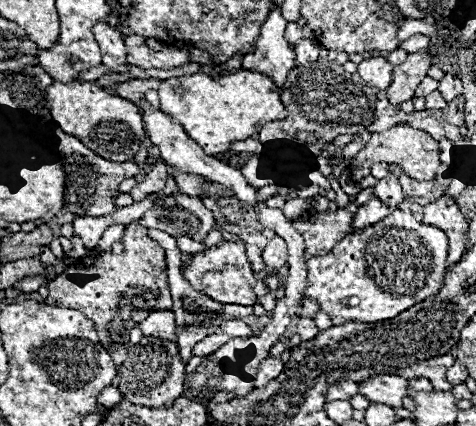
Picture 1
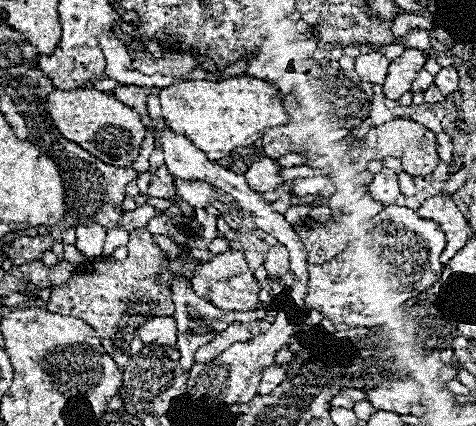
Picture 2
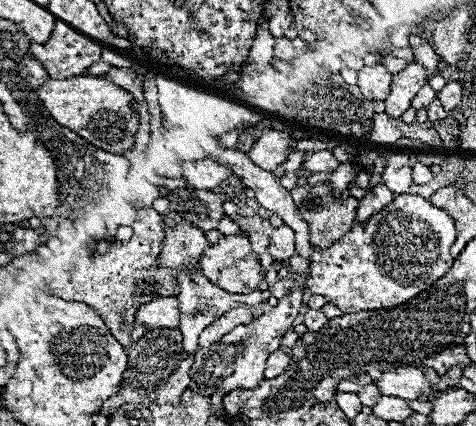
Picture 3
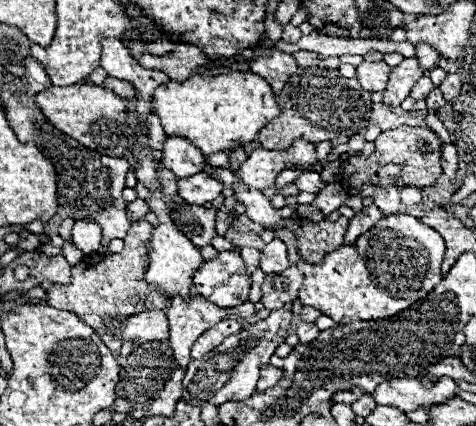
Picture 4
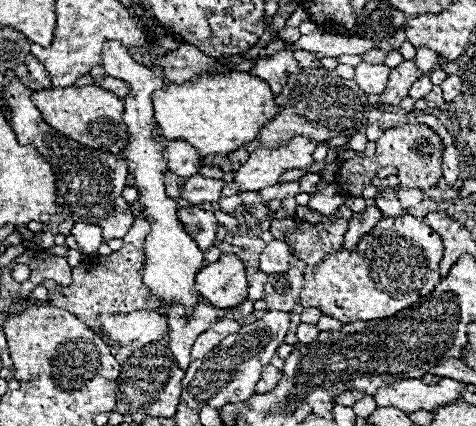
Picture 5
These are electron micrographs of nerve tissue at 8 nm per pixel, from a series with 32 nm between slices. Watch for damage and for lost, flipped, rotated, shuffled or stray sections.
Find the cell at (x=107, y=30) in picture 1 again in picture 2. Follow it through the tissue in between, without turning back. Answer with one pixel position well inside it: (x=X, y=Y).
(x=119, y=66)

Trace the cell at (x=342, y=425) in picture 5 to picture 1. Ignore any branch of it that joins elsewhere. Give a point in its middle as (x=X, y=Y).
(x=338, y=411)

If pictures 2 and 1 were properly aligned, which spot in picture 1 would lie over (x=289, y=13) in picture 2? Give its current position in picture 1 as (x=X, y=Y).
(x=294, y=18)

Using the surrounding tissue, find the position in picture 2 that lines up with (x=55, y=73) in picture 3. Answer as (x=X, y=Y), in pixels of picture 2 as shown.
(x=60, y=85)

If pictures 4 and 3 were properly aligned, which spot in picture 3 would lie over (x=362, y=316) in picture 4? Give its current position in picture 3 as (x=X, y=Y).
(x=369, y=305)

